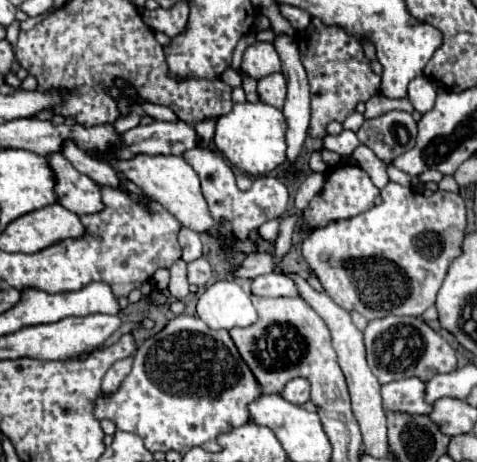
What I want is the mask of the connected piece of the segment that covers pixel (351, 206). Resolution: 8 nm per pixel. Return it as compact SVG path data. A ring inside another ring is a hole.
M337 165L337 167L329 169L323 191L309 203L309 207L303 211L303 215L305 215L307 225L321 227L321 225L327 225L329 221L349 219L349 217L355 217L355 215L371 209L377 195L379 195L379 189L371 183L369 175L361 167Z

